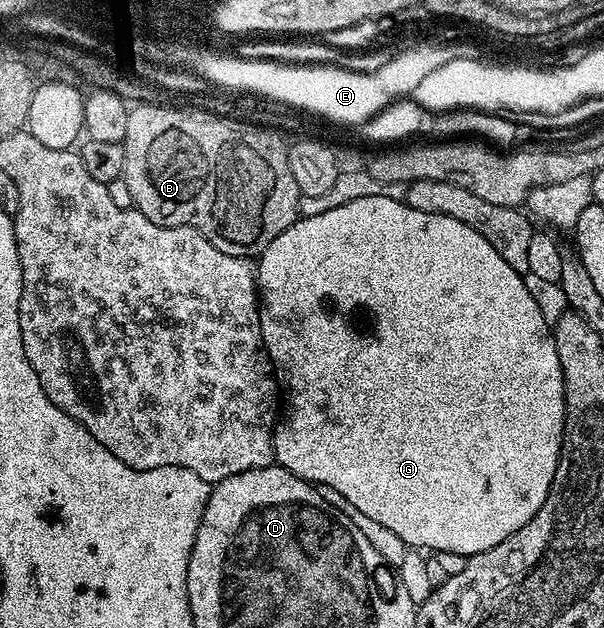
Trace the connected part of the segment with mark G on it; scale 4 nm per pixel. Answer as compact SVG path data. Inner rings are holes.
M384 196L357 198L353 202L345 202L345 206L333 206L333 210L325 210L325 214L302 217L296 220L293 226L289 226L289 230L277 234L277 238L273 238L273 242L269 242L267 249L258 257L257 291L261 301L259 306L261 338L271 359L271 365L275 367L275 379L279 382L281 396L285 401L285 407L282 409L281 419L276 423L275 437L273 438L275 463L280 468L289 470L297 478L308 480L313 485L322 486L324 489L331 488L332 493L341 494L349 503L357 506L357 510L361 510L361 514L365 514L365 518L373 518L377 522L381 522L381 526L389 526L389 530L393 530L393 534L397 534L397 538L404 540L412 549L431 548L432 553L452 552L466 557L476 556L479 552L497 546L497 542L505 542L505 538L509 538L514 532L521 530L521 526L525 526L531 521L533 514L537 514L537 510L541 510L541 506L549 494L553 474L557 470L559 451L563 445L563 423L567 417L561 362L557 358L557 346L555 345L552 325L545 322L544 316L541 315L541 309L537 307L537 302L533 302L533 294L529 294L523 276L517 270L513 270L513 266L509 266L509 262L505 262L505 258L501 258L501 254L497 254L497 250L493 250L493 246L489 246L489 242L485 242L485 238L481 238L481 234L477 234L477 230L465 226L465 222L457 222L457 218L449 218L441 214L425 214L421 210L413 210L402 200L394 200Z

